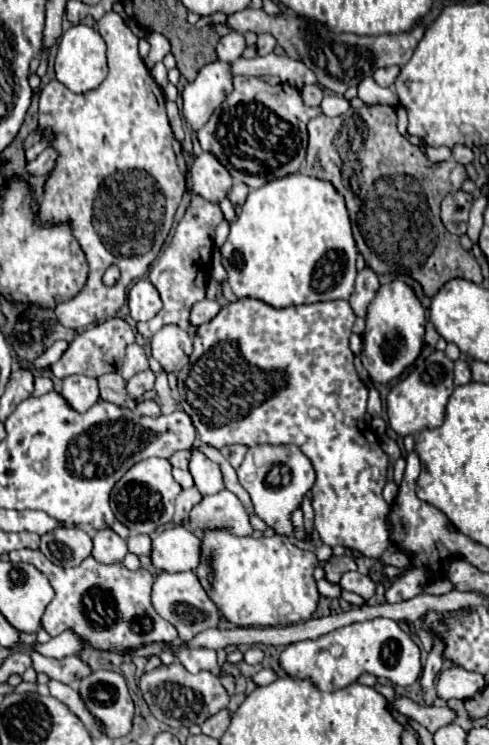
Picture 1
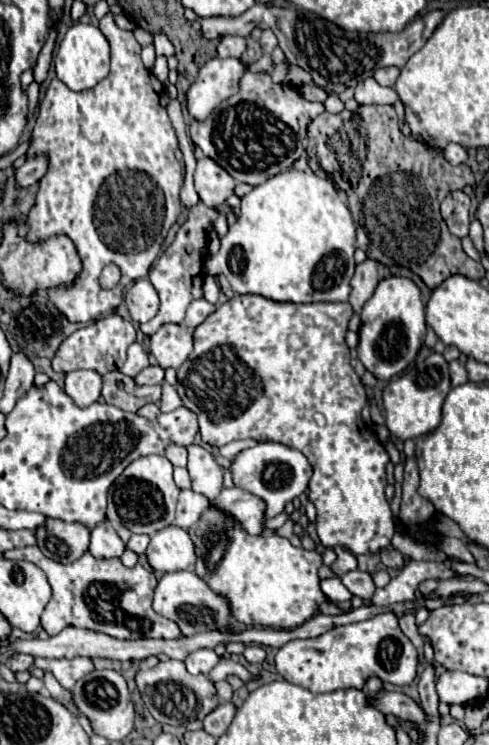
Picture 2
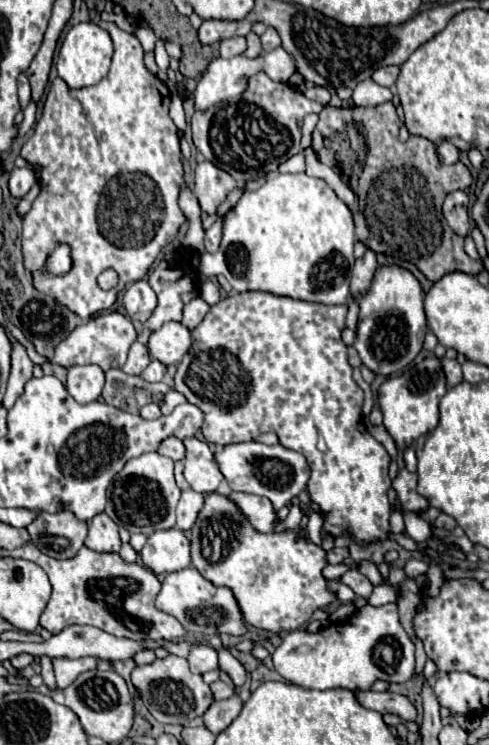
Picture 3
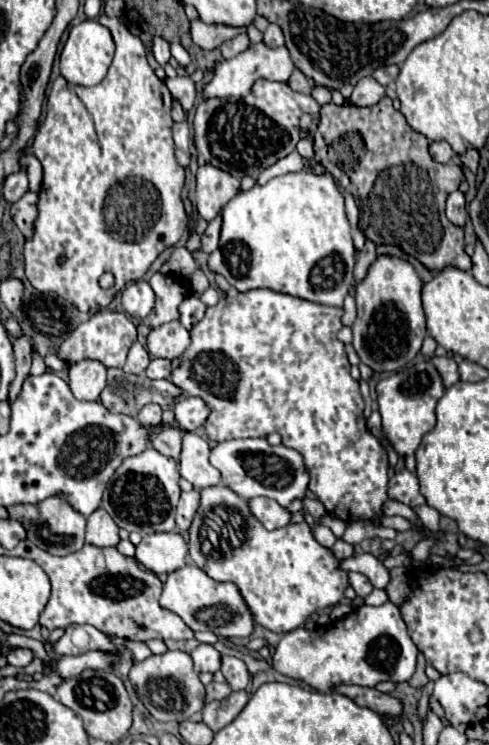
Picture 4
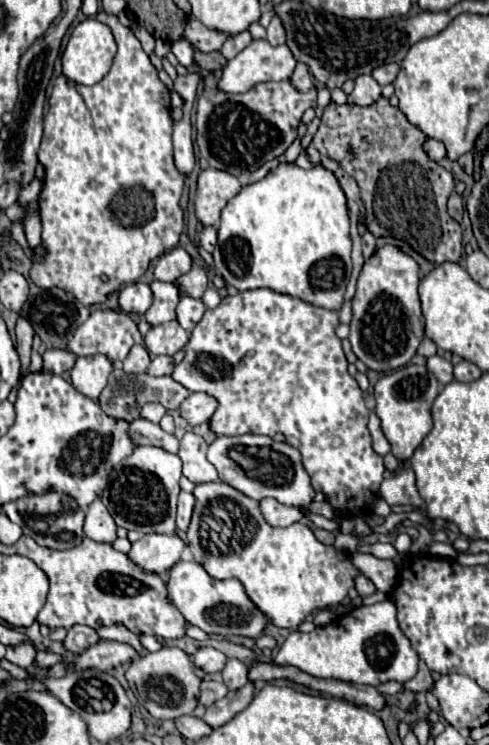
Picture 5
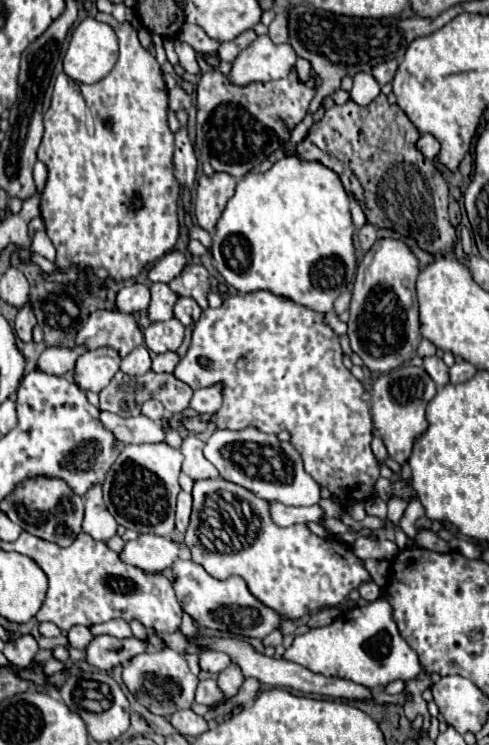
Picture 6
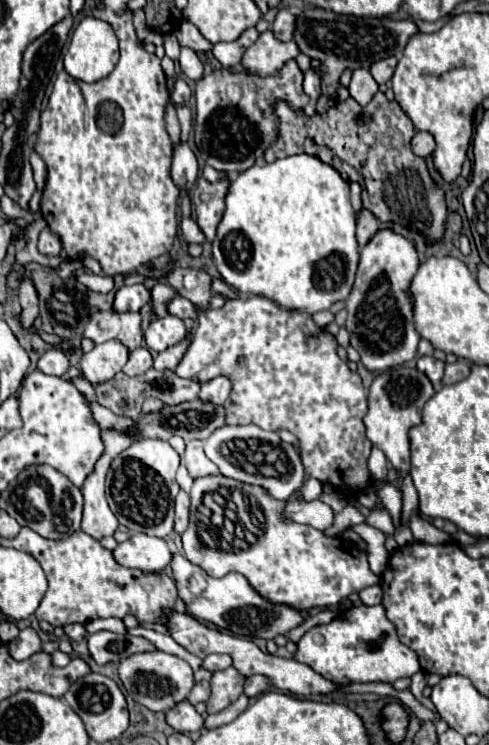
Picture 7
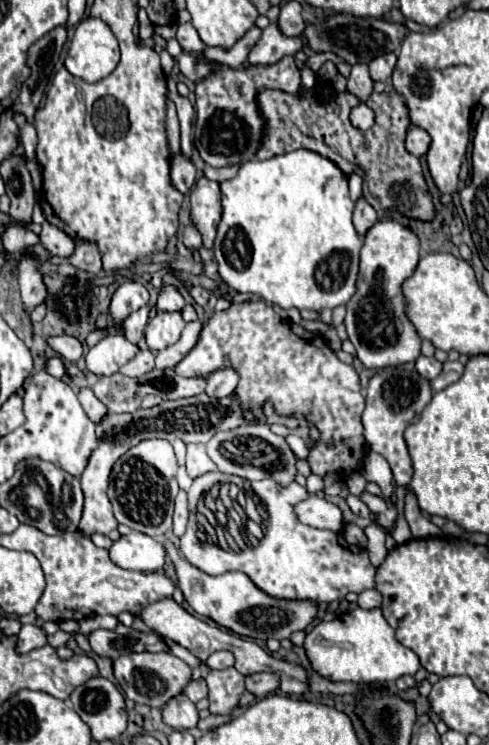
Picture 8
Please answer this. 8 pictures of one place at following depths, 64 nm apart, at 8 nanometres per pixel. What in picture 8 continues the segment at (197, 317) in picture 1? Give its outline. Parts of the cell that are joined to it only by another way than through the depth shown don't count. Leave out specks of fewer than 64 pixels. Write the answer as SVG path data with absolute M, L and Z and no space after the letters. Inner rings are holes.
M162 284L158 288L158 310L176 310L180 312L186 306L184 296L180 294L180 290L174 284Z

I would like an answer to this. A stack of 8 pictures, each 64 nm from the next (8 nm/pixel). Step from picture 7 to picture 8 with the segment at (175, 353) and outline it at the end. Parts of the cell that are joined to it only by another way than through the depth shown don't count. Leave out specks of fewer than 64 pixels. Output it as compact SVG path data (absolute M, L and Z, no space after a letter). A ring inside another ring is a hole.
M200 320L188 322L180 340L156 354L156 368L160 368L160 370L174 368L196 346L196 340L200 338L202 328L204 328L204 322L200 322Z

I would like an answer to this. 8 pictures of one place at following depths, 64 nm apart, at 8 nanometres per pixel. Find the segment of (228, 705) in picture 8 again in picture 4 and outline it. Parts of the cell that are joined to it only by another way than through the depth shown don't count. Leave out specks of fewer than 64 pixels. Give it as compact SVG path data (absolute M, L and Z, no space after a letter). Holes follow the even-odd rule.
M222 656L222 674L232 690L242 690L250 682L250 672L240 658Z

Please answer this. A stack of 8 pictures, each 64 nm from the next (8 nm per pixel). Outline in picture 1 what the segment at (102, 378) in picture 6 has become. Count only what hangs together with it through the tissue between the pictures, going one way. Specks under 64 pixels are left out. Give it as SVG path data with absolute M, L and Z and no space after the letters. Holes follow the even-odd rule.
M82 374L68 376L64 378L64 384L62 384L62 396L74 410L86 412L90 406L94 406L100 400L98 380Z

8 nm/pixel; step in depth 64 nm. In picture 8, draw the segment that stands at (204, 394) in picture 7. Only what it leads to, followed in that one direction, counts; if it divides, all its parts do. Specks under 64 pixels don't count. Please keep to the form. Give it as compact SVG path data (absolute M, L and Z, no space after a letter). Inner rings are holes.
M220 368L220 370L212 372L212 376L208 376L206 394L214 396L214 398L224 398L234 392L238 380L240 380L240 376L234 368Z

